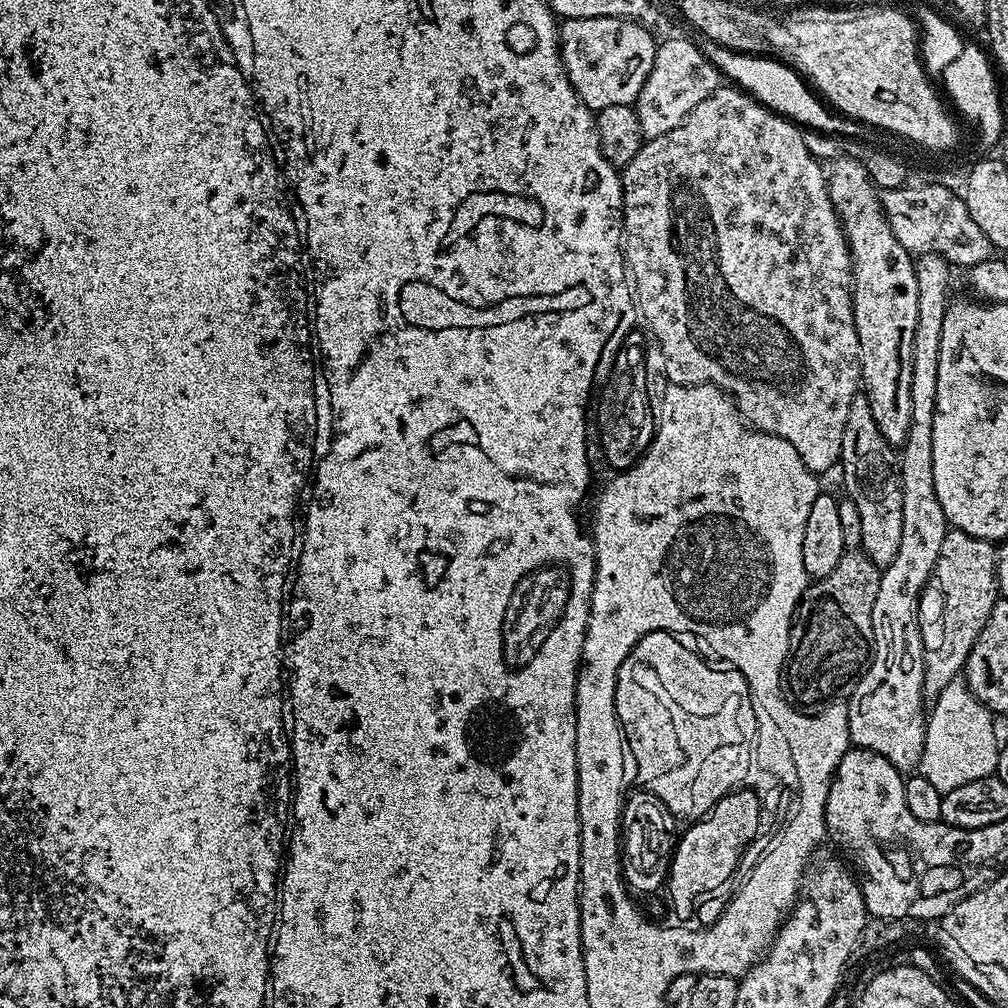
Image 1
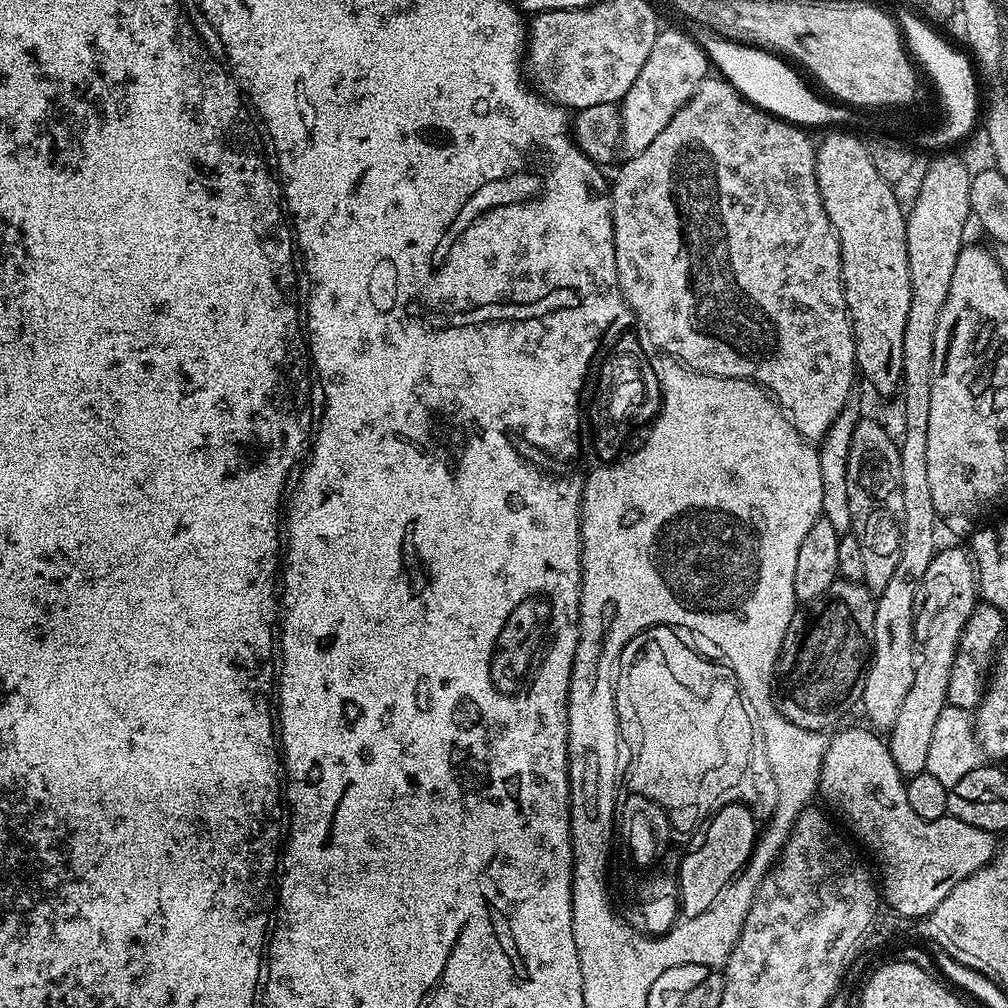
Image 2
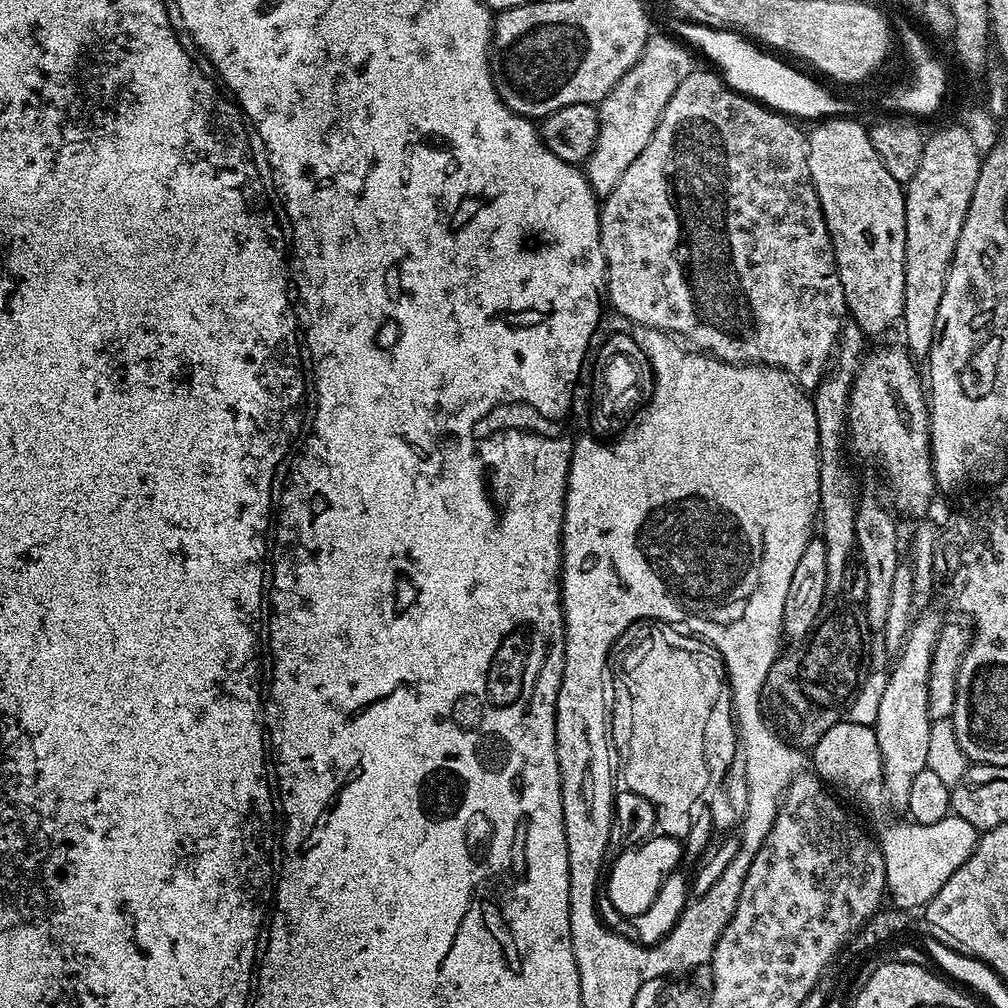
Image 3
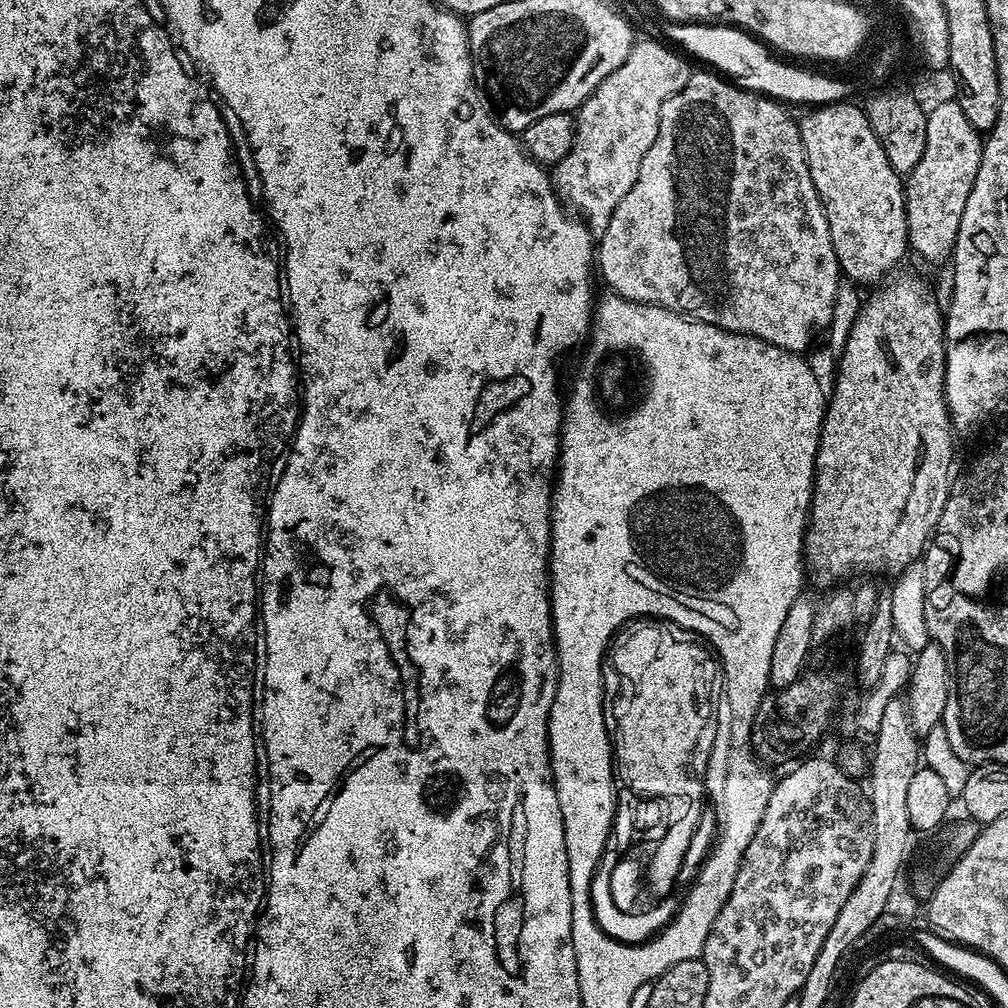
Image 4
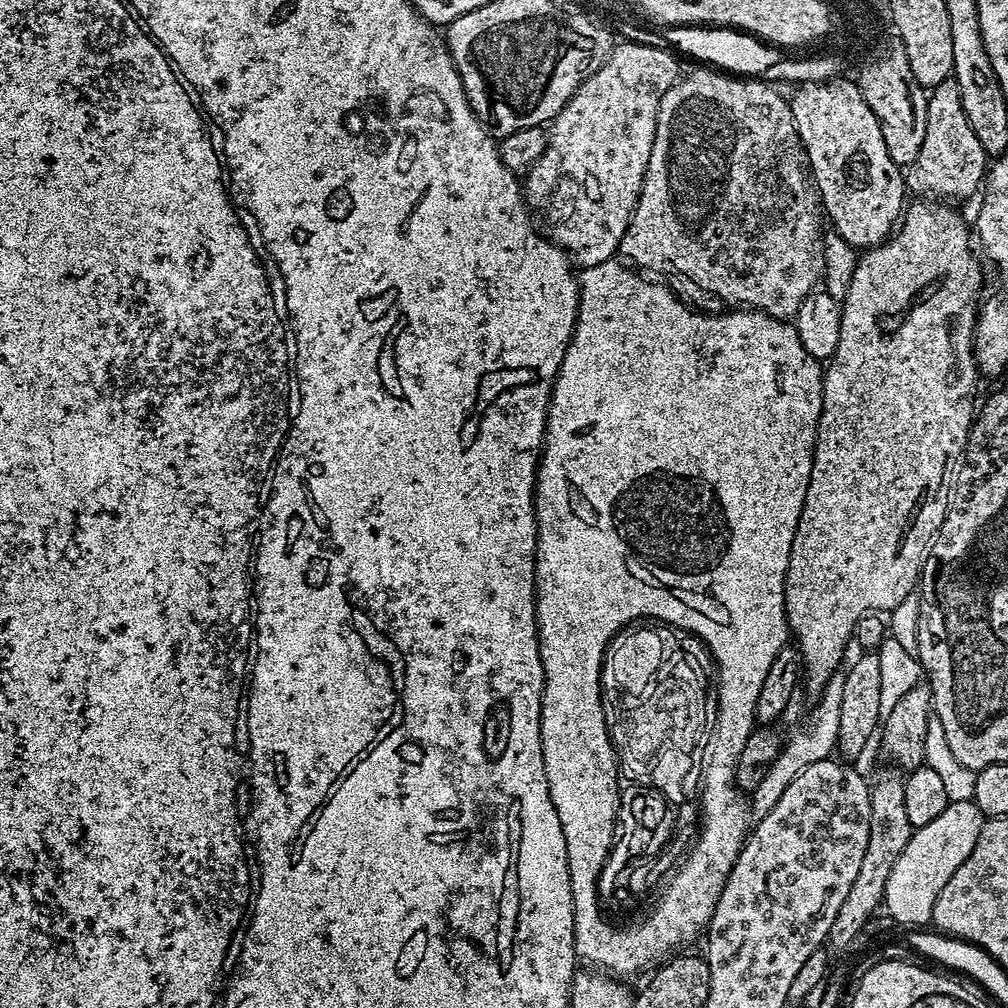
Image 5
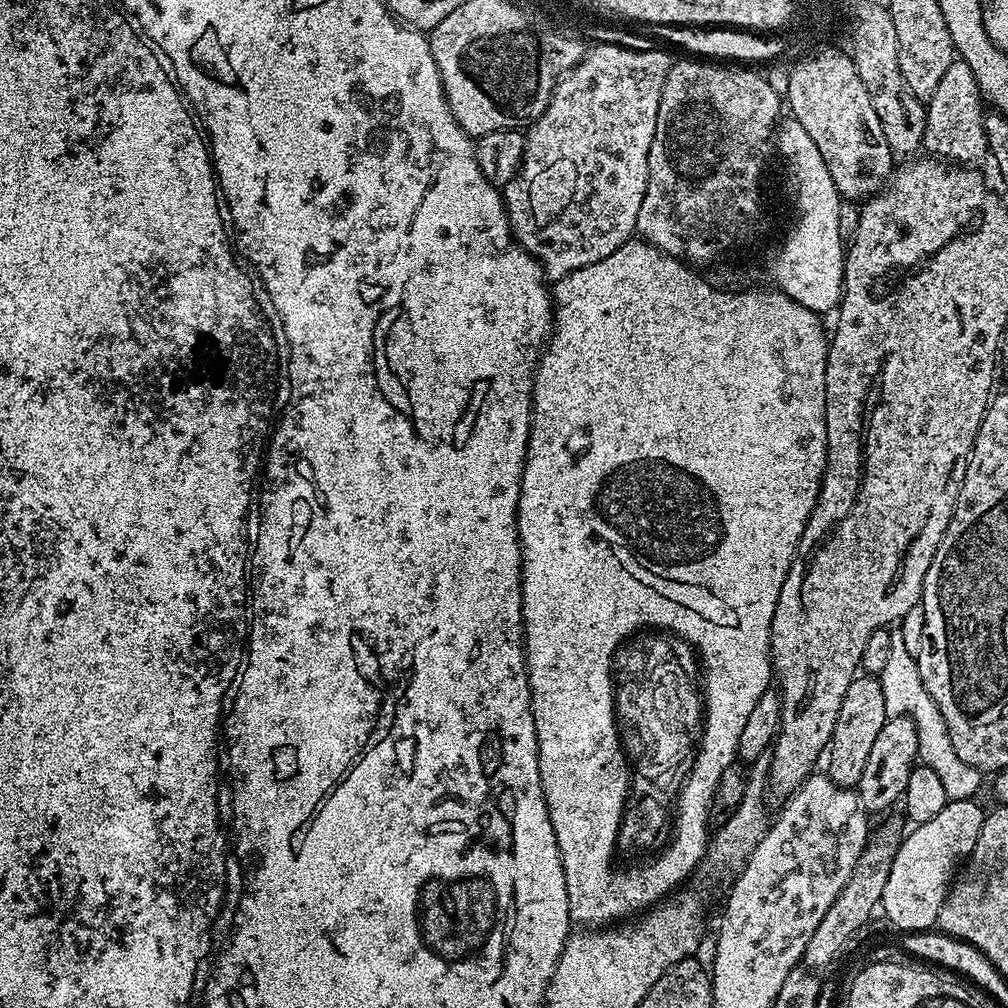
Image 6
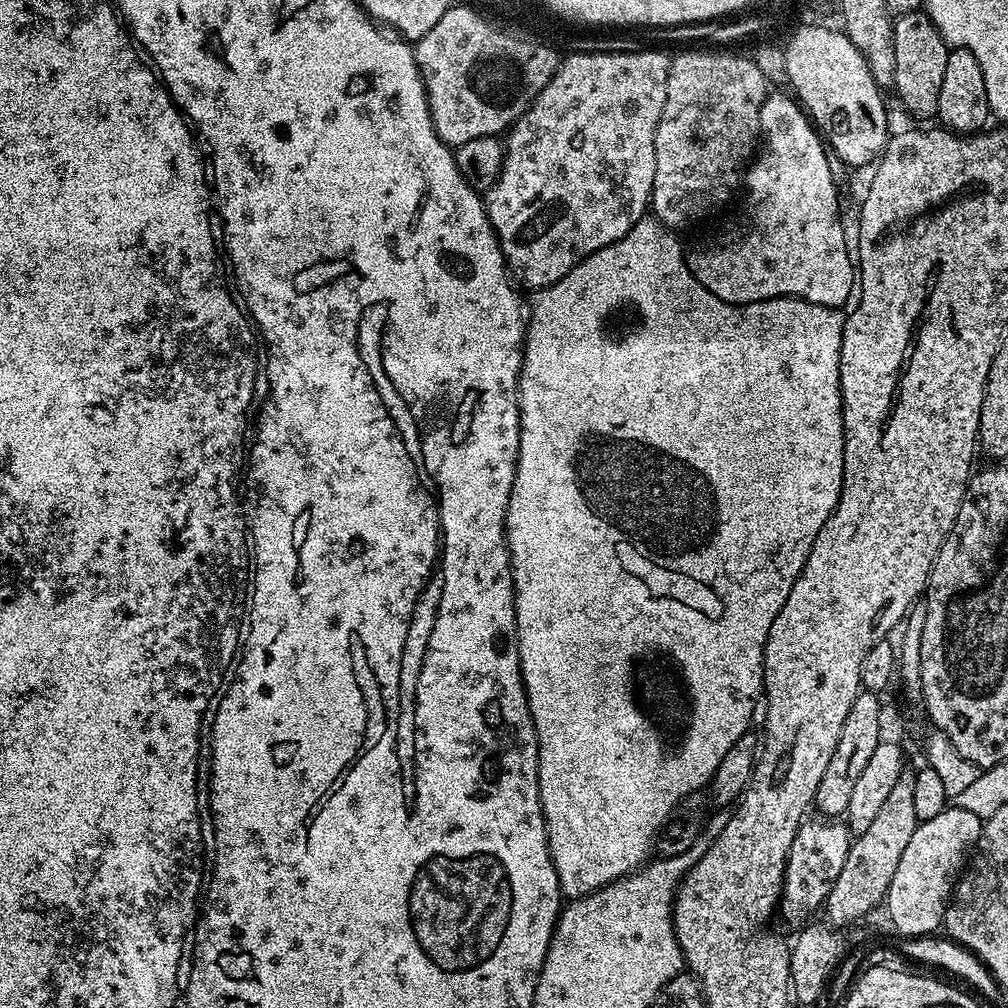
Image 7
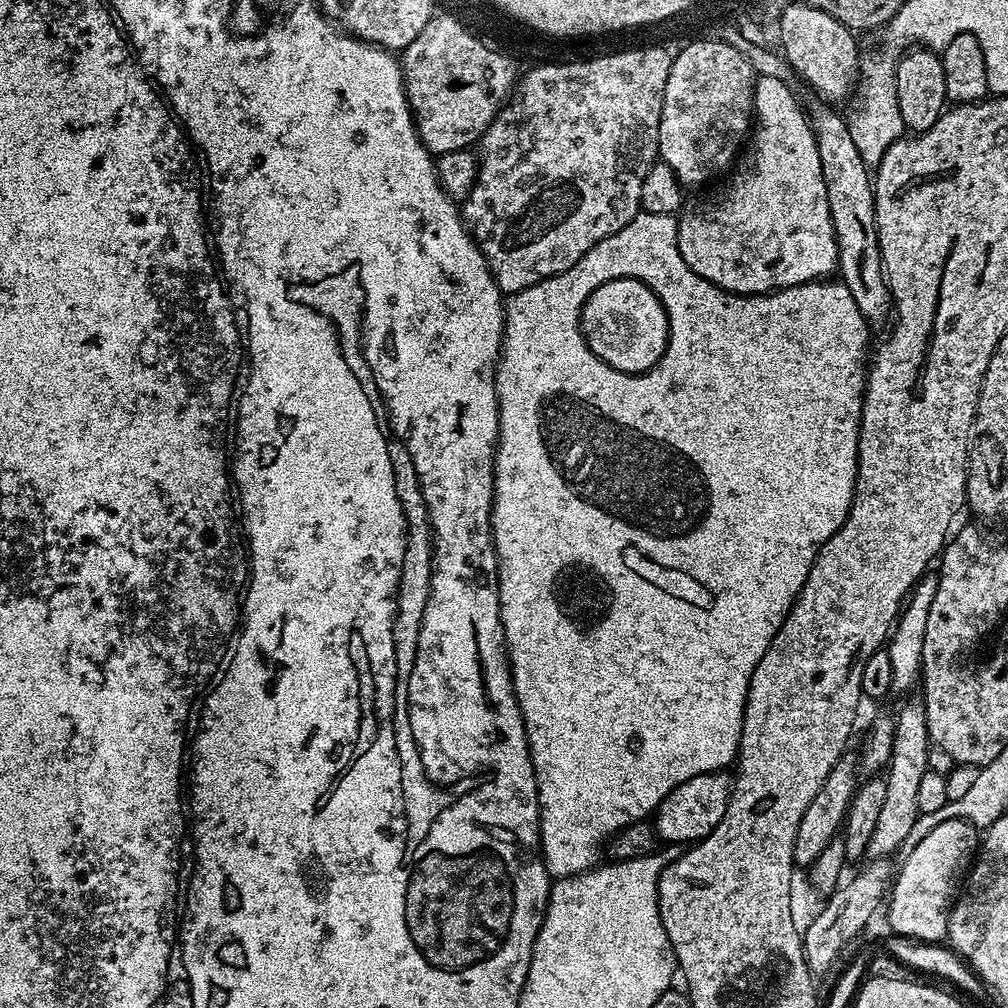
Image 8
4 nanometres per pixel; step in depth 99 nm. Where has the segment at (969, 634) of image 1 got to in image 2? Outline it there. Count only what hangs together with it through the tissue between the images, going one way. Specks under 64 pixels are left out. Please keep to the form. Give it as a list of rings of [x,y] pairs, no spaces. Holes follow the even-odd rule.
[[[941,547],[937,551],[936,556],[930,562],[930,566],[926,566],[926,574],[924,575],[924,582],[922,585],[922,595],[918,600],[918,607],[916,610],[916,626],[912,629],[912,639],[916,645],[916,665],[914,666],[914,682],[910,682],[910,691],[907,692],[905,700],[902,701],[902,706],[898,710],[898,718],[894,718],[890,731],[886,736],[886,743],[890,754],[894,758],[894,766],[898,766],[900,775],[907,778],[910,776],[917,776],[920,772],[926,769],[926,754],[930,754],[930,737],[934,735],[934,726],[938,726],[938,722],[945,715],[944,708],[948,704],[948,687],[950,686],[950,670],[954,666],[954,654],[958,650],[958,642],[962,630],[966,626],[966,618],[970,618],[970,614],[974,610],[974,606],[978,603],[978,577],[976,575],[975,563],[967,551],[964,552],[960,548],[944,548]]]

